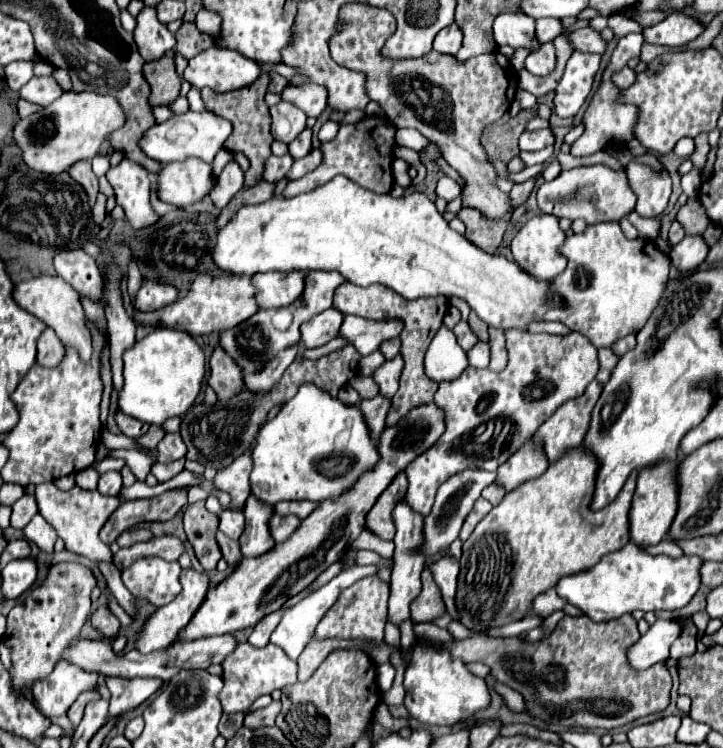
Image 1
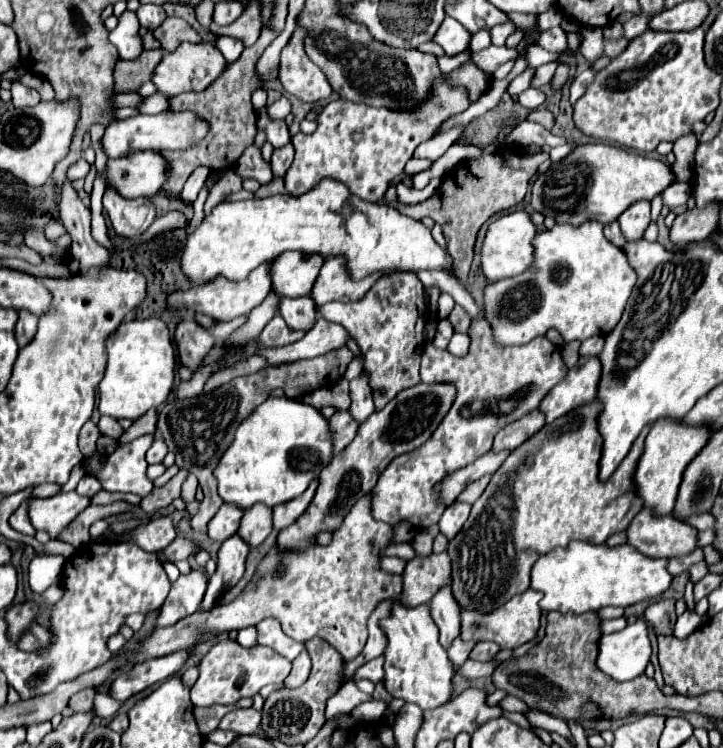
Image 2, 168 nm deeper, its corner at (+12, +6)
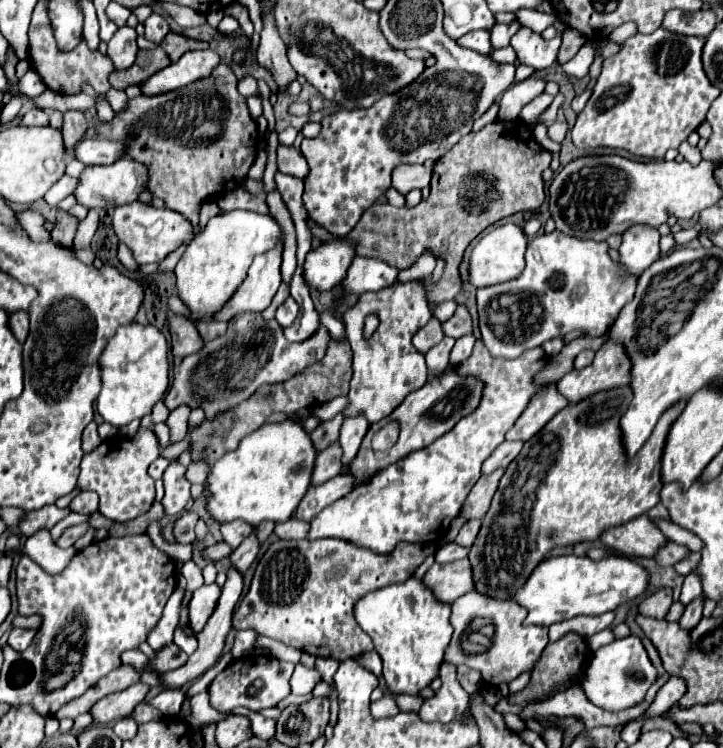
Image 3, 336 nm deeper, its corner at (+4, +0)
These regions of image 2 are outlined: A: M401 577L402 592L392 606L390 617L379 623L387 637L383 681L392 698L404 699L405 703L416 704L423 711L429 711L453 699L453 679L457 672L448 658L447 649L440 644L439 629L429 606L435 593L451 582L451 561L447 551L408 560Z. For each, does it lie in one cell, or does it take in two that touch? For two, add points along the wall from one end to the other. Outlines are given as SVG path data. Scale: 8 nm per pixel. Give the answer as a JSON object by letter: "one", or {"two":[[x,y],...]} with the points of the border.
{"A":{"two":[[396,600],[409,606],[428,604]]}}

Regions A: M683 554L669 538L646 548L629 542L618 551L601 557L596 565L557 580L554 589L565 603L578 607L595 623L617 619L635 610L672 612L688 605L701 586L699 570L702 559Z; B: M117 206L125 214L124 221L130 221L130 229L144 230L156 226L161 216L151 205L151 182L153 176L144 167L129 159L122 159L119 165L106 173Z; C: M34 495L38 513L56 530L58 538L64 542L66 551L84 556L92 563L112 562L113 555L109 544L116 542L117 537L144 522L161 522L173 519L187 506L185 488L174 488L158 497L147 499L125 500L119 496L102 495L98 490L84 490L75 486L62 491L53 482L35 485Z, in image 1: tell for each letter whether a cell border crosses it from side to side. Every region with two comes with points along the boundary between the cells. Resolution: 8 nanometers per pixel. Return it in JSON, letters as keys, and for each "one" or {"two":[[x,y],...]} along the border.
{"A":{"two":[[642,549],[650,554],[664,553],[675,557],[682,555]]},"B":"one","C":{"two":[[121,502],[107,517],[98,531],[99,538],[108,544]]}}

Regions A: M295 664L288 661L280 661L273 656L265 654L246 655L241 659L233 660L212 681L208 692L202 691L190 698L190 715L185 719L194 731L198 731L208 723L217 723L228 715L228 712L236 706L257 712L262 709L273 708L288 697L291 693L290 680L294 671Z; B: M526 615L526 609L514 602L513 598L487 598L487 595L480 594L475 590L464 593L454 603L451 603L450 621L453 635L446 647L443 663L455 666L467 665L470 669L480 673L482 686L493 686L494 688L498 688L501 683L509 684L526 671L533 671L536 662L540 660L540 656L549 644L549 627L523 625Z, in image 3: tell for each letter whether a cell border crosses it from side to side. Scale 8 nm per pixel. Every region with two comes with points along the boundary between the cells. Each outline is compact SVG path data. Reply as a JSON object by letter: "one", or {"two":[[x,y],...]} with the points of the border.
{"A":{"two":[[208,692],[209,704],[223,715]]},"B":"one"}

